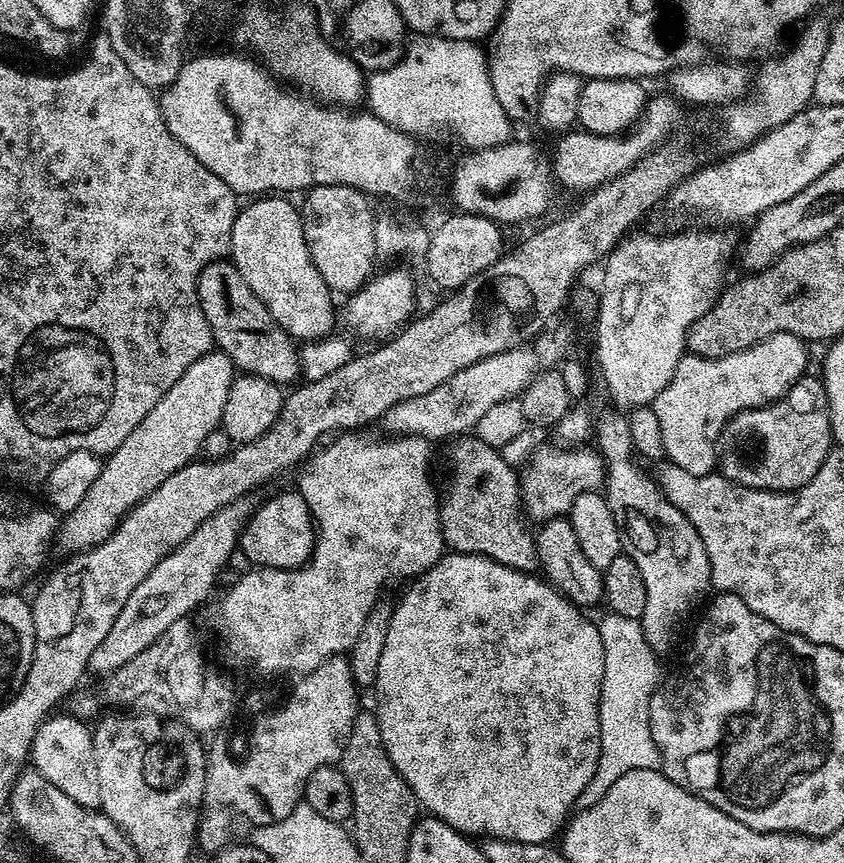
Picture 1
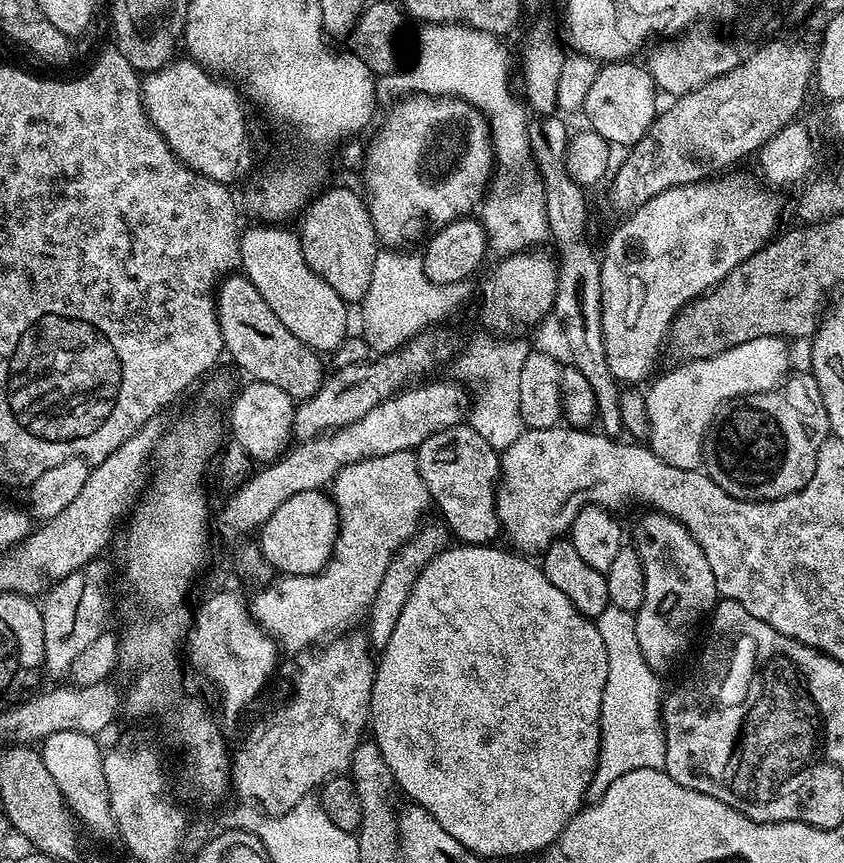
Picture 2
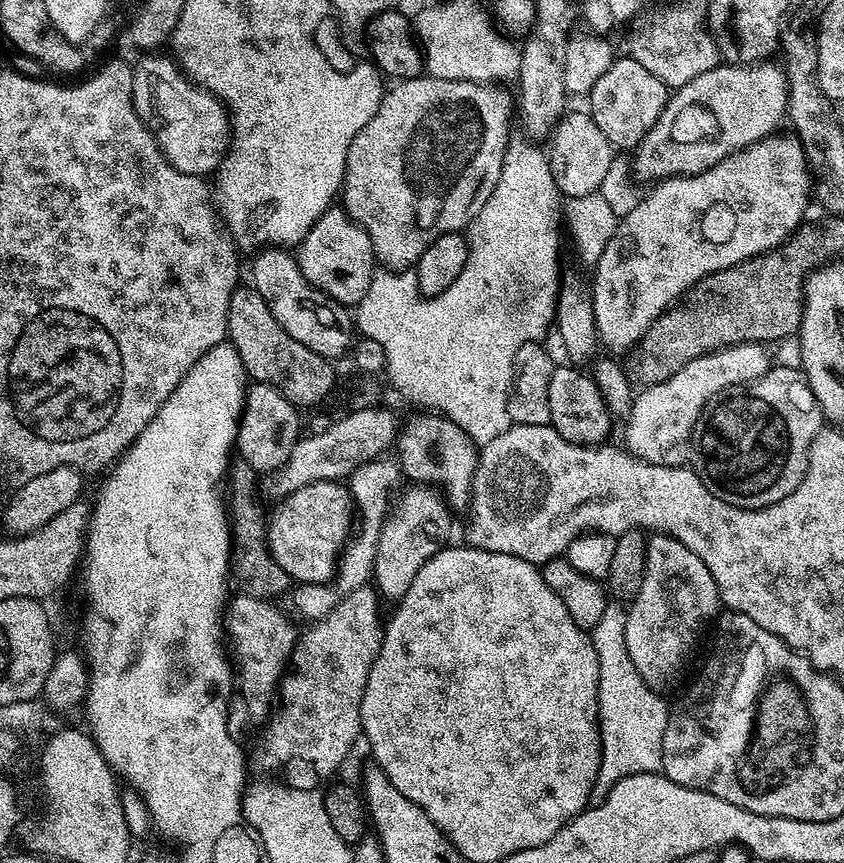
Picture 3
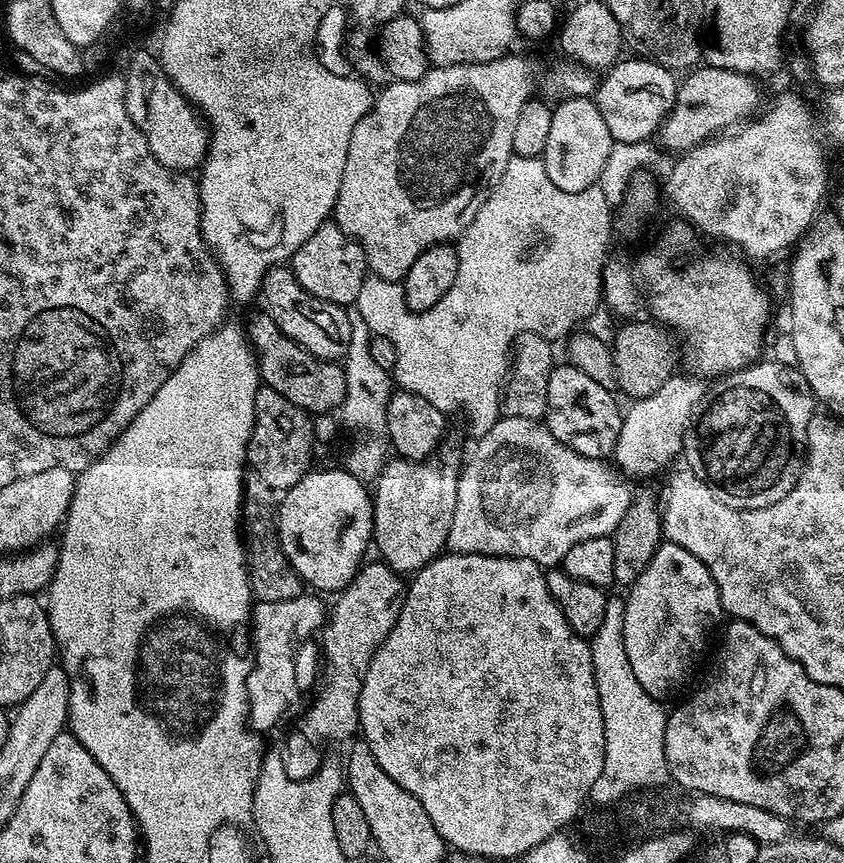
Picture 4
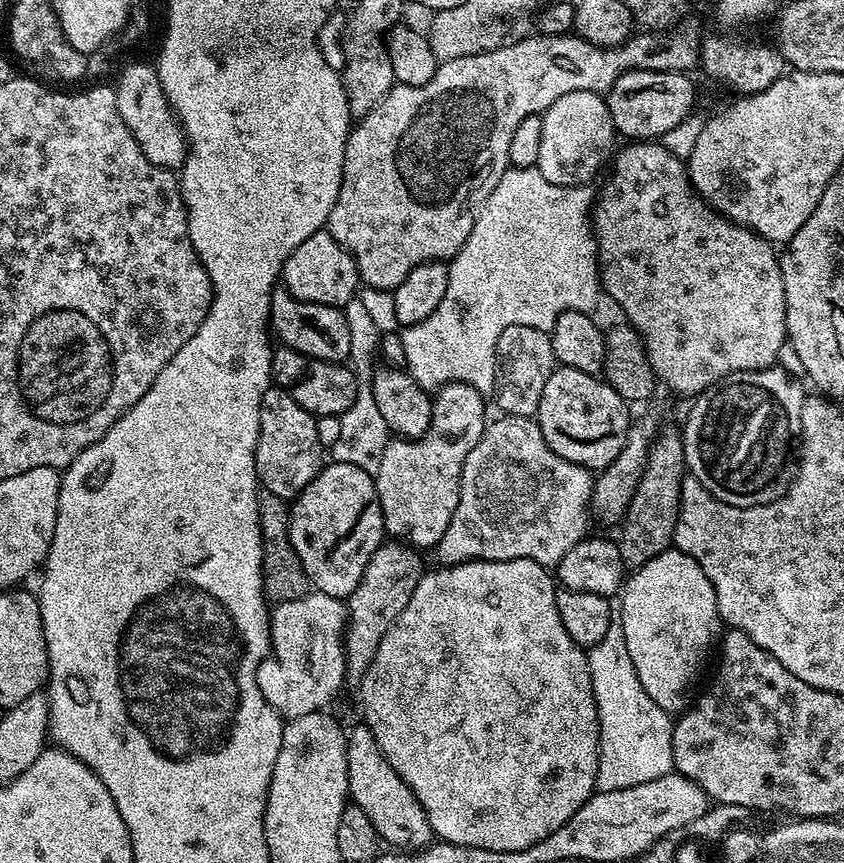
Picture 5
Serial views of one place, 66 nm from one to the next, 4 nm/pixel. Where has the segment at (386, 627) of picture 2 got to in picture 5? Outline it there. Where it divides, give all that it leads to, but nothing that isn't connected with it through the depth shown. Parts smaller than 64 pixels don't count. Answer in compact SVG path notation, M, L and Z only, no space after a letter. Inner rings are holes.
M445 384L435 393L432 401L432 421L424 433L415 438L392 438L382 452L381 462L374 474L378 502L384 515L384 530L389 537L399 538L417 550L435 549L446 534L450 518L460 497L460 479L466 458L482 438L486 427L484 420L485 397L469 384Z

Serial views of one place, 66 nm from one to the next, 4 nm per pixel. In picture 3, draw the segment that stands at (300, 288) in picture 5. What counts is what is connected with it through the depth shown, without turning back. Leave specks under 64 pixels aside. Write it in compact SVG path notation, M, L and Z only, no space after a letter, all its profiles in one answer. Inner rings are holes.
M333 206L310 226L306 238L294 252L302 278L322 294L345 306L359 304L362 294L370 290L370 282L378 271L378 261L366 230L349 218L343 207Z

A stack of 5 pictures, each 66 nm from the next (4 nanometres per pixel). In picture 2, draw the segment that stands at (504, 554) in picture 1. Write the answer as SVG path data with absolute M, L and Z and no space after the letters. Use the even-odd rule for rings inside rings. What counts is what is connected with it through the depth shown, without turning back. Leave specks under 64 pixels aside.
M461 422L450 426L446 430L438 430L436 434L430 434L414 450L418 462L418 474L422 482L426 482L426 490L431 503L440 507L443 523L447 524L449 533L457 536L460 544L487 544L491 545L497 535L501 535L500 520L496 517L496 485L500 478L500 452L478 434L472 425Z

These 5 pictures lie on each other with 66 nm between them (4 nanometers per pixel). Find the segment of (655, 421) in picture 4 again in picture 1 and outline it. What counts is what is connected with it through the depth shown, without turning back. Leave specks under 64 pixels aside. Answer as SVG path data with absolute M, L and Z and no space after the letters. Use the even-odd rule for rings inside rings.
M779 332L726 358L711 360L691 354L683 356L674 370L674 378L670 378L668 385L658 393L650 405L654 414L658 414L658 422L662 425L665 457L671 463L682 466L682 470L690 470L690 474L713 475L718 468L720 436L724 433L728 421L748 408L760 408L763 404L772 404L775 400L782 399L796 381L805 375L804 367L808 364L808 352L804 348L807 348L805 341L799 336Z

